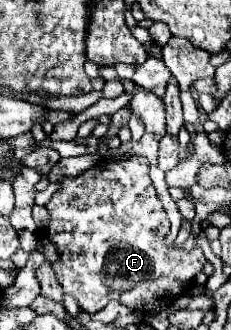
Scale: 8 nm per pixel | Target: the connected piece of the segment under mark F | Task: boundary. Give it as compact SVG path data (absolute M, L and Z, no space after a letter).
M145 157L101 159L79 177L61 179L59 189L45 207L49 211L49 225L43 229L43 237L53 243L59 255L51 267L55 269L63 291L73 295L85 313L97 313L107 301L111 301L113 283L109 281L123 281L123 295L137 297L137 305L147 305L147 311L167 309L191 287L195 275L207 263L201 249L183 251L177 247L165 247L163 237L169 233L169 219L151 183L149 161Z

